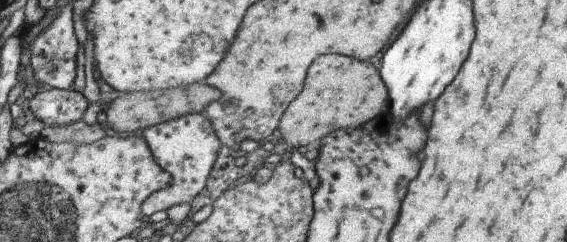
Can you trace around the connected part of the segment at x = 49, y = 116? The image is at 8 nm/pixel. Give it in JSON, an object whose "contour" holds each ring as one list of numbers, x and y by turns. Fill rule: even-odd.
{"contour":[[73,89,42,90,29,100,31,118,46,125,66,126,83,119,90,103,82,92]]}

